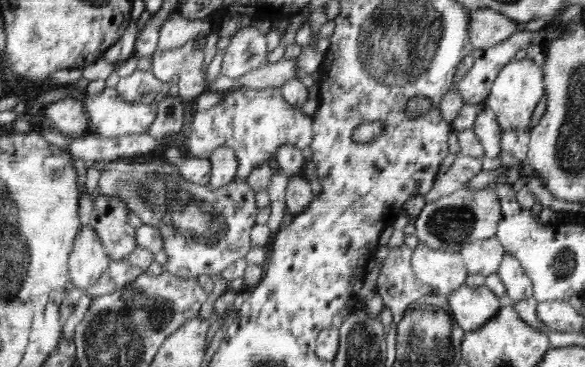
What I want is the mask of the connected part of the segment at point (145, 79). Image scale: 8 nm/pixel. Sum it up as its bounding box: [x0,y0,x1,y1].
[116,69,167,103]

